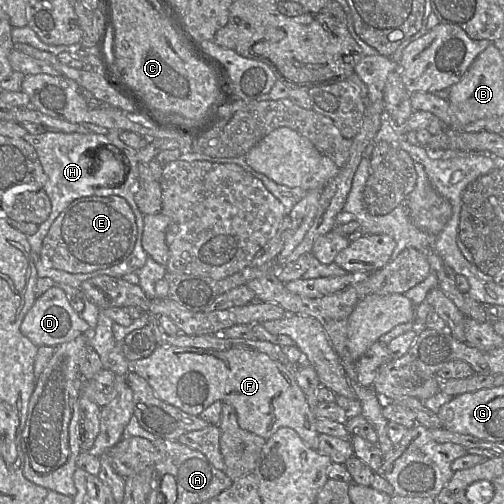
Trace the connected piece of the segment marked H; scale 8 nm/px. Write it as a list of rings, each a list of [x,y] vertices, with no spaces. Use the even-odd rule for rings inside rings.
[[[73,123],[73,124],[83,124],[83,127],[86,128],[87,130],[85,130],[82,133],[44,132],[43,134],[40,134],[40,135],[31,135],[27,133],[23,138],[27,143],[29,143],[35,149],[38,155],[43,171],[47,176],[47,182],[45,183],[43,190],[45,191],[45,193],[47,194],[51,202],[51,213],[47,218],[47,220],[39,225],[38,230],[34,235],[26,236],[26,237],[28,239],[29,245],[32,250],[32,258],[34,260],[37,276],[39,278],[51,278],[55,282],[55,284],[66,284],[71,286],[74,289],[80,290],[81,284],[84,281],[93,277],[107,275],[110,277],[122,278],[126,274],[135,272],[136,270],[144,266],[147,260],[148,254],[145,252],[142,246],[142,236],[144,231],[143,214],[138,209],[138,206],[134,199],[134,195],[139,189],[139,177],[138,177],[139,161],[137,159],[138,150],[135,150],[127,146],[126,144],[124,144],[119,138],[120,131],[118,130],[108,130],[101,126],[90,124],[90,123]],[[101,147],[110,149],[110,152],[112,152],[113,154],[116,154],[116,156],[118,155],[117,157],[118,162],[122,163],[122,160],[123,160],[124,161],[123,163],[126,164],[125,171],[122,172],[121,177],[118,176],[118,174],[114,175],[108,180],[107,183],[105,183],[105,180],[99,179],[98,177],[97,160],[98,160],[98,153],[99,153],[98,150]],[[92,196],[95,196],[95,197],[119,196],[124,198],[128,202],[129,206],[131,207],[134,213],[135,221],[137,225],[137,239],[136,239],[136,244],[132,253],[128,256],[128,258],[125,261],[123,261],[118,265],[112,266],[107,269],[96,270],[93,272],[83,273],[83,274],[71,274],[62,270],[56,270],[53,268],[45,267],[40,260],[39,254],[42,247],[42,242],[46,237],[51,225],[56,220],[56,218],[61,214],[61,212],[65,210],[73,201],[83,197],[92,197]]]

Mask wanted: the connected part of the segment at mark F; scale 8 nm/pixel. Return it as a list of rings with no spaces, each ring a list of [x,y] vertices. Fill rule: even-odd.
[[[163,345],[157,346],[149,356],[132,362],[131,370],[149,383],[159,399],[187,414],[199,416],[202,411],[215,401],[228,403],[236,410],[240,428],[267,440],[279,428],[289,427],[300,436],[309,448],[318,451],[320,434],[316,429],[317,418],[296,382],[293,370],[287,369],[283,364],[270,358],[265,353],[239,348],[219,351]]]

